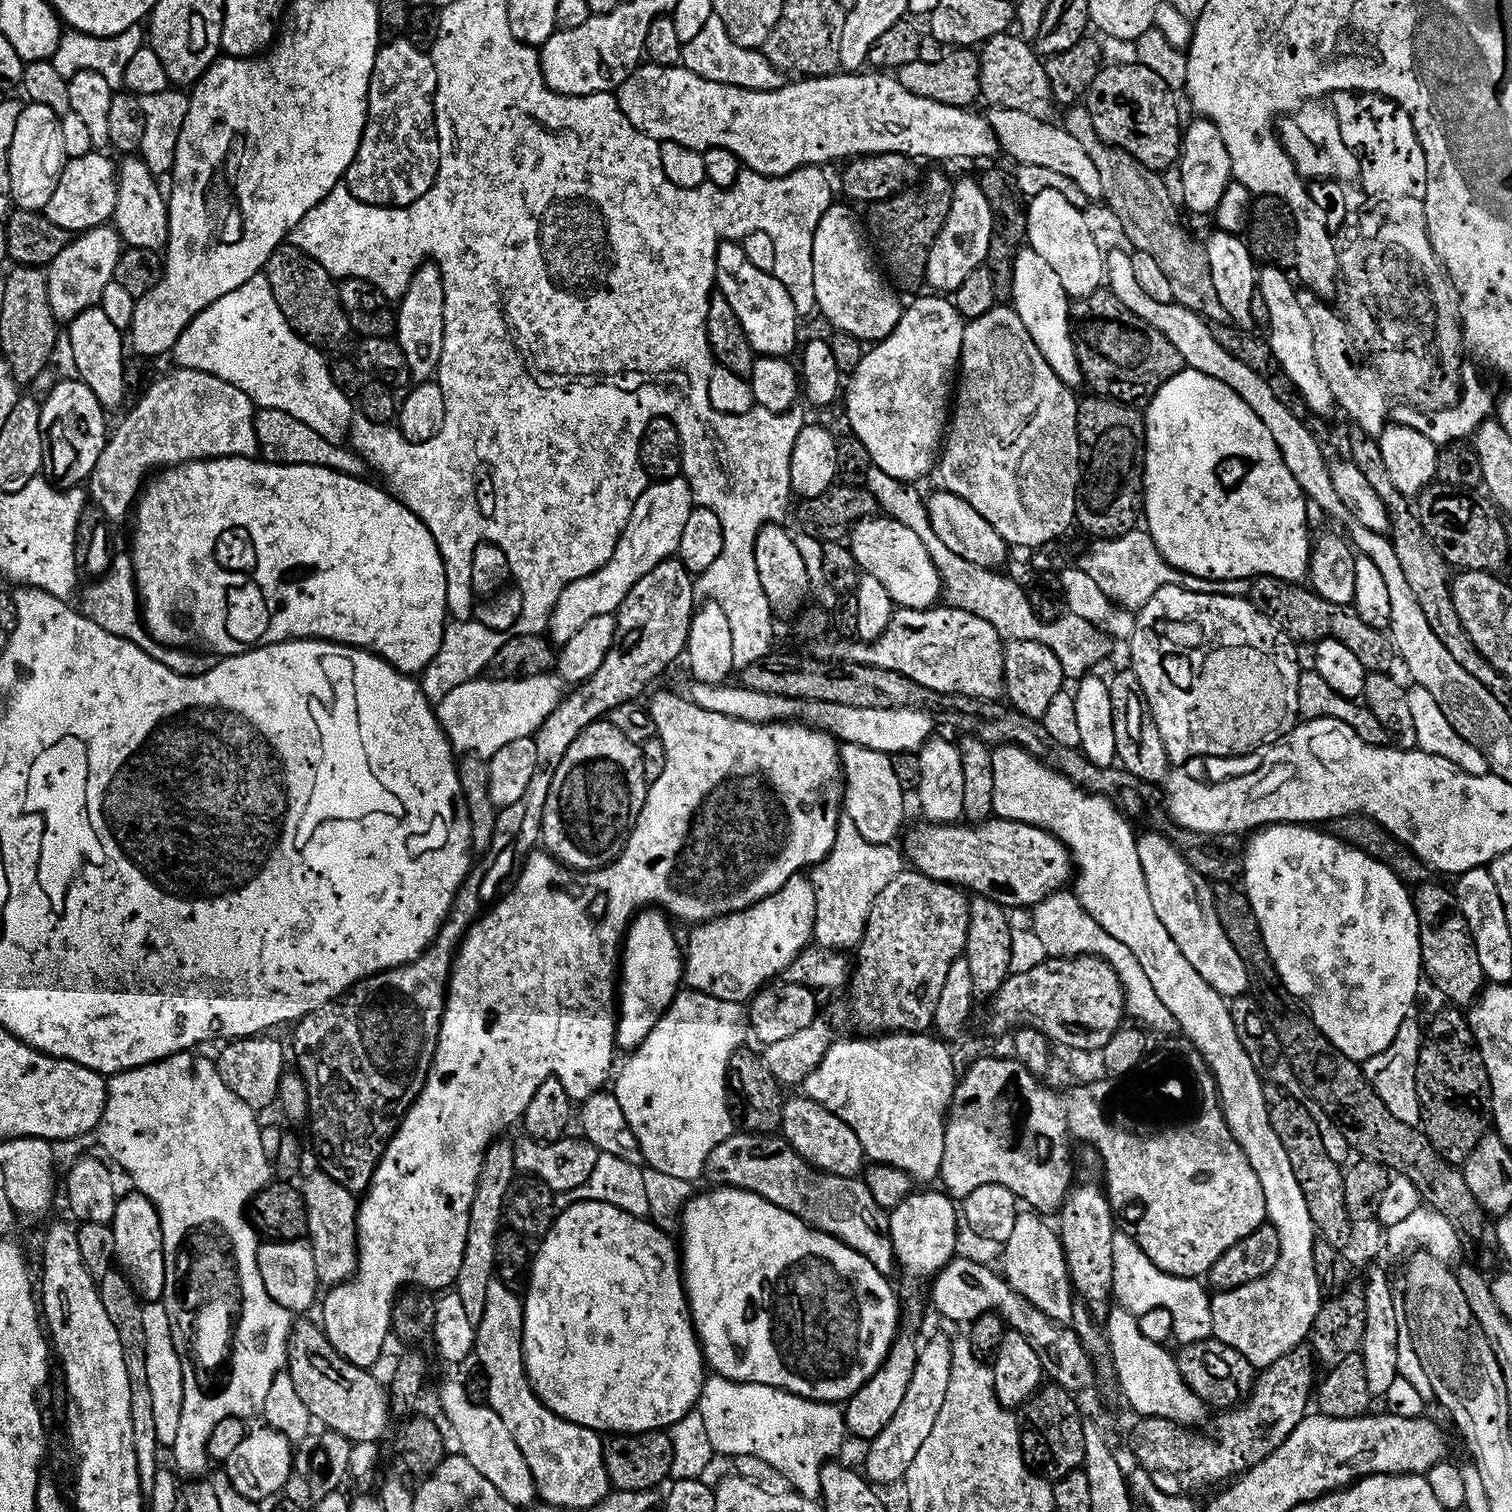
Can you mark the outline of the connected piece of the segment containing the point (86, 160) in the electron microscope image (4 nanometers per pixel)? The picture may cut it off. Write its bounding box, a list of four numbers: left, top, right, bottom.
[46,150,118,234]

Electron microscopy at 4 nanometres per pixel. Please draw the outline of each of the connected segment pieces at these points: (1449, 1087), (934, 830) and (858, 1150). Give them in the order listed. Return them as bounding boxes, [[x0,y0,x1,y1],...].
[[1416,1007,1490,1166],[908,818,1074,910],[782,1094,866,1178]]

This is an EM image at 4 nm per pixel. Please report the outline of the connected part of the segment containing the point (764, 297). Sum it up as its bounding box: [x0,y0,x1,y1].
[716,243,796,358]

